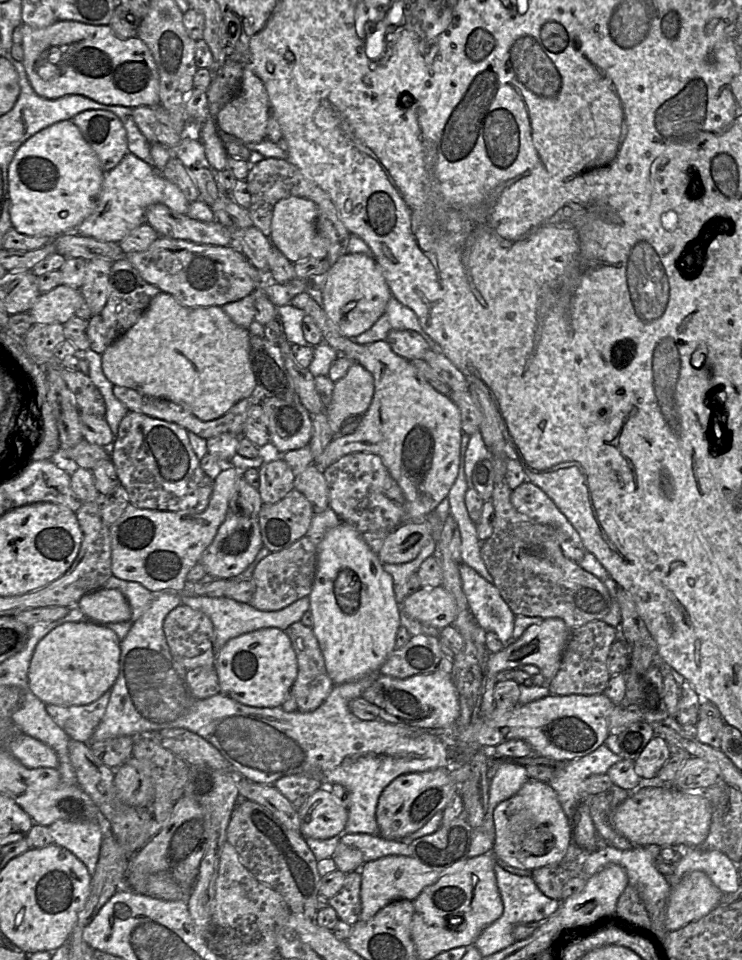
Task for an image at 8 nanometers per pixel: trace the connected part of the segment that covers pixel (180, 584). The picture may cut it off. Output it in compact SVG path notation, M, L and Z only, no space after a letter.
M227 465L214 479L209 504L200 513L141 509L129 504L121 517L109 527L113 576L138 582L152 593L184 592L186 576L200 562L224 522L230 498L243 472Z

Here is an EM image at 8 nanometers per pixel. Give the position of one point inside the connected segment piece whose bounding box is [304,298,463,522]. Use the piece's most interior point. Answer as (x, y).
(416, 431)

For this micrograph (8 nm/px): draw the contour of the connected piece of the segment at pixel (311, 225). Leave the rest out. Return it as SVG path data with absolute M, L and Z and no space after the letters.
M290 196L274 206L270 241L293 264L306 259L325 259L328 244L316 229L318 210L316 204L306 198Z

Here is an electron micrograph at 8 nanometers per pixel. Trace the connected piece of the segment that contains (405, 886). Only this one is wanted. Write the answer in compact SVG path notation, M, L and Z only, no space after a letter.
M392 855L365 862L360 869L361 888L360 921L370 920L380 909L392 901L415 900L421 891L434 884L441 874L428 869L412 856Z

